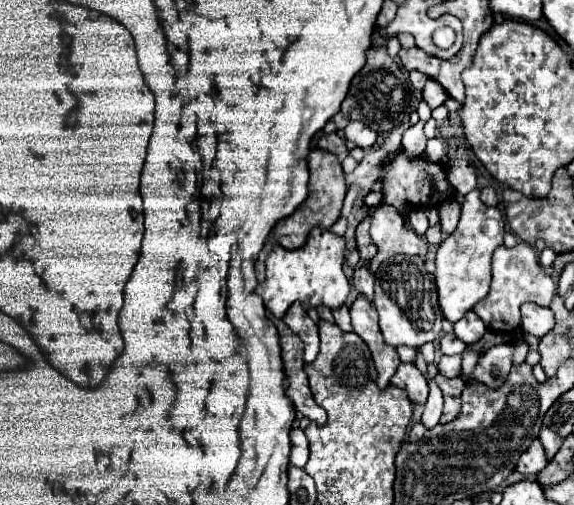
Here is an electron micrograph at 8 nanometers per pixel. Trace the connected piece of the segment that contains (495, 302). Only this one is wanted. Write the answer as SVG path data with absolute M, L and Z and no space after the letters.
M518 242L514 248L500 246L492 258L492 286L484 300L480 300L472 310L484 320L488 330L494 332L514 332L520 326L520 306L524 302L534 302L540 306L550 306L556 294L554 280L542 272L538 256L532 246Z

